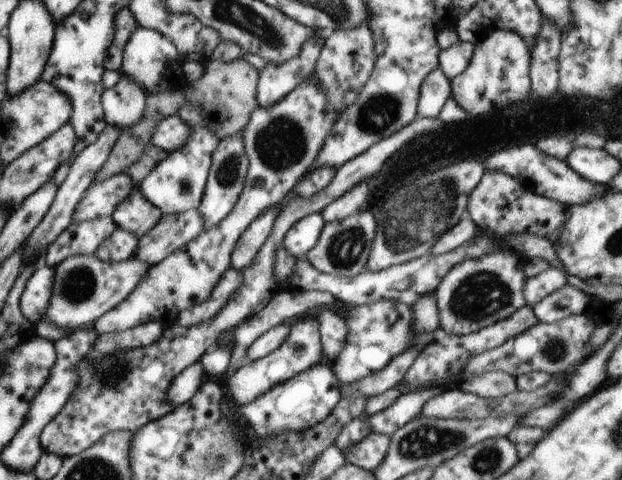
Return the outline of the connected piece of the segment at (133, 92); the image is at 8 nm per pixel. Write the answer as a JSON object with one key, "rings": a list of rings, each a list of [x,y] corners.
{"rings":[[[121,73],[119,82],[104,91],[101,104],[104,108],[104,119],[117,129],[127,129],[141,122],[145,110],[146,93],[129,76]]]}

